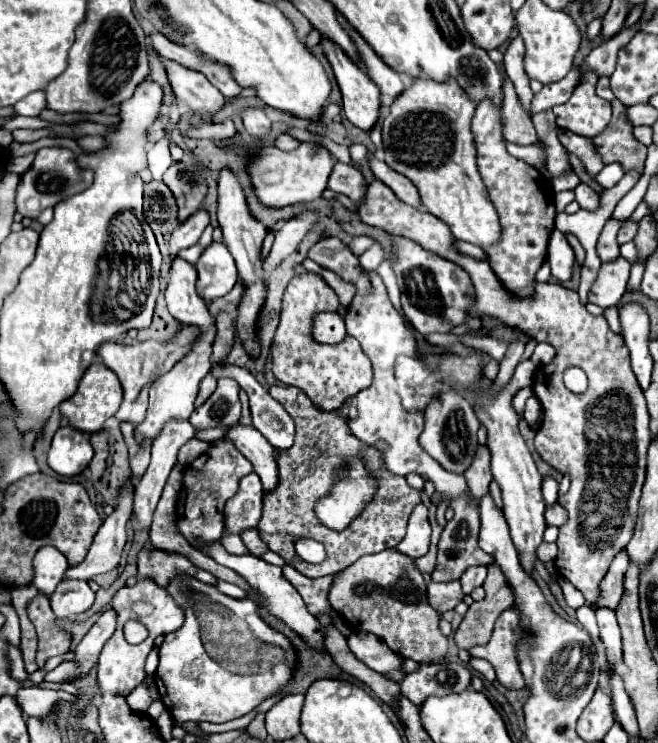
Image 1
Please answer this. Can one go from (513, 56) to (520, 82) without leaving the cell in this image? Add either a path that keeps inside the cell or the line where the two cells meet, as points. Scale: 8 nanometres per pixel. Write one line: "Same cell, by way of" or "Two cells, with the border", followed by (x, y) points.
Same cell, by way of (514, 69)

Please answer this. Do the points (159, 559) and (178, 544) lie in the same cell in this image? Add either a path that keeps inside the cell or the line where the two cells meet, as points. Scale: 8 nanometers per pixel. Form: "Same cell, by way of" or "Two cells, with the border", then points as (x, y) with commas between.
Two cells, with the border (149, 542), (158, 549), (185, 555), (194, 565), (209, 571), (217, 578)

